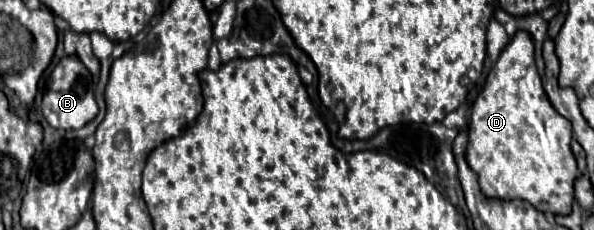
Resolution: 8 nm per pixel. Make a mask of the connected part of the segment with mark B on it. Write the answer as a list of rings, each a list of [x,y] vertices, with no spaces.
[[[63,56],[49,76],[49,90],[43,96],[43,116],[53,128],[83,128],[97,116],[97,102],[93,96],[91,72],[75,56]]]

